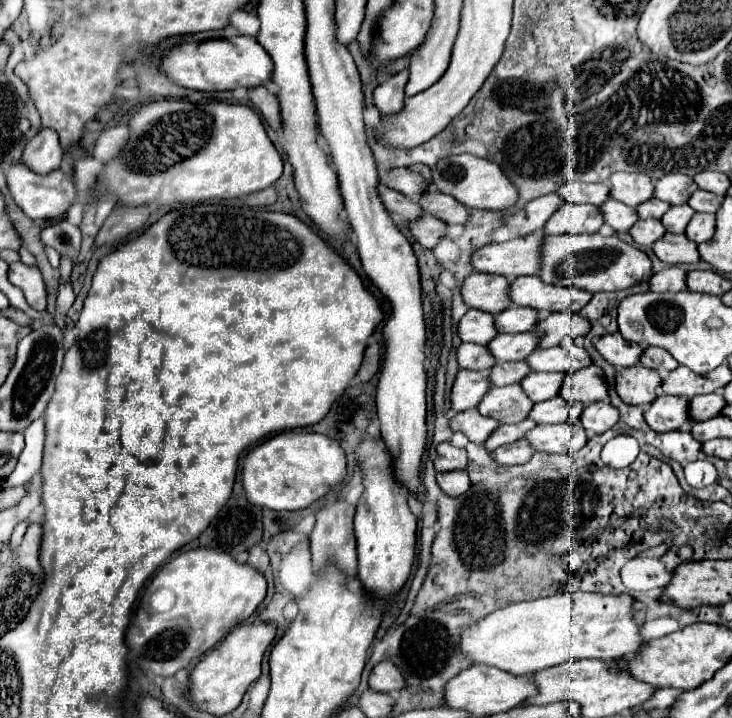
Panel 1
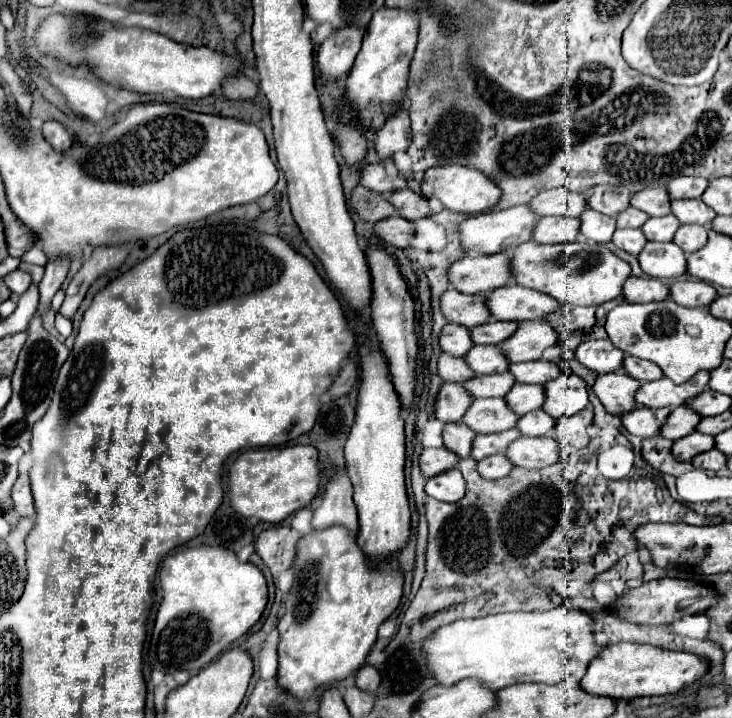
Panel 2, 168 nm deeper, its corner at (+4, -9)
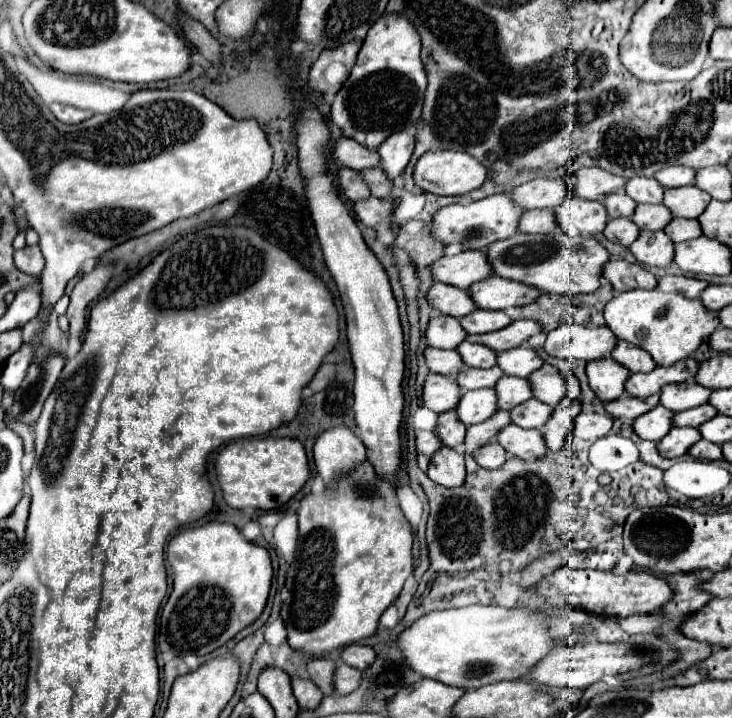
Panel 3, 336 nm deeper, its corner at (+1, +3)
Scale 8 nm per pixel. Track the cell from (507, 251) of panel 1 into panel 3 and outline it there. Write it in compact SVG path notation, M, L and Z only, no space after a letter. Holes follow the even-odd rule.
M461 252L457 256L443 256L439 260L435 260L431 264L431 276L435 282L443 282L443 284L451 284L457 288L469 288L473 282L479 282L487 276L491 276L491 272L487 272L487 260L483 260L483 252Z

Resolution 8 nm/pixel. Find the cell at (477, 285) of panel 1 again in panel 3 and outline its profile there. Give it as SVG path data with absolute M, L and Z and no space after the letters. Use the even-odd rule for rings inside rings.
M433 284L427 292L427 302L433 310L453 318L463 318L477 308L467 290L449 284Z

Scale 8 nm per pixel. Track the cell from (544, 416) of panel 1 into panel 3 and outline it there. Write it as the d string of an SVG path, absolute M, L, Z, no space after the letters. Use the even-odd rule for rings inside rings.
M531 398L525 404L519 404L511 410L511 422L521 428L537 428L541 430L543 424L549 420L553 408L547 404L541 404L539 400Z

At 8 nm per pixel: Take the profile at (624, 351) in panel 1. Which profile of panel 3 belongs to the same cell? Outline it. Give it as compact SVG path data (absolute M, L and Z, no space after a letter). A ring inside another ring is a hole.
M561 324L551 330L545 340L545 352L549 356L567 358L567 360L597 360L605 354L611 354L611 348L617 344L615 336L607 326L587 328L577 324Z

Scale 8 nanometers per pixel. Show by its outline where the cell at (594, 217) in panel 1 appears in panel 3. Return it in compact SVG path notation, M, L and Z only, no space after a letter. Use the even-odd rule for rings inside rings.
M535 210L523 212L519 220L519 232L535 234L535 232L551 232L555 228L555 220L551 220L553 210Z

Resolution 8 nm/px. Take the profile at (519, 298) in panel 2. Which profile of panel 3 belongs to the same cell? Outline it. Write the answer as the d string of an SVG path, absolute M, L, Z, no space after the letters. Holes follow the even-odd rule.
M491 276L487 280L479 280L469 286L469 294L477 308L483 310L505 310L511 306L525 306L535 302L541 292L535 288L523 288L523 284L515 284L513 280L499 280L499 276Z

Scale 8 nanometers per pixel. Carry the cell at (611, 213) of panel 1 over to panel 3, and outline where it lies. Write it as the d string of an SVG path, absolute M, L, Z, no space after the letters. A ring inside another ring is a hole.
M569 194L565 202L555 210L557 212L557 222L563 232L571 232L571 226L577 228L581 234L599 234L603 232L607 224L607 210L603 208L601 202L591 202L591 200L579 200L579 196Z

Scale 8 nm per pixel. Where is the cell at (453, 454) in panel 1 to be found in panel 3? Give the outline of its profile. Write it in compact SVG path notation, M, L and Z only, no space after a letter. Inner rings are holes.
M415 430L415 436L417 436L415 440L417 442L417 464L425 472L431 456L441 448L441 442L435 436L435 432L429 432L429 430Z

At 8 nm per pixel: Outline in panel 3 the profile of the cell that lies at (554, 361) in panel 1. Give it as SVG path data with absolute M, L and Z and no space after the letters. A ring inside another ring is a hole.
M523 346L497 354L497 366L507 376L527 378L533 370L541 368L541 364L543 364L543 360L539 360L539 356L531 348L523 348Z

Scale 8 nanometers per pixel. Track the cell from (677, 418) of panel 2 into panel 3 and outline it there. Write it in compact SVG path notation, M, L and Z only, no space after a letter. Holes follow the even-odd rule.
M655 406L651 412L645 412L633 422L633 432L637 432L643 440L659 442L667 430L671 430L671 416L673 412L667 412L667 408Z

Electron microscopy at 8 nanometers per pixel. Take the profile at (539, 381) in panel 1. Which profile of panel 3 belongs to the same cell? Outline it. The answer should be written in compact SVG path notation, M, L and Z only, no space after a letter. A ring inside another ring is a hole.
M503 376L503 380L495 384L495 392L497 392L497 406L501 410L511 410L531 398L531 388L525 378L519 380L519 378Z

